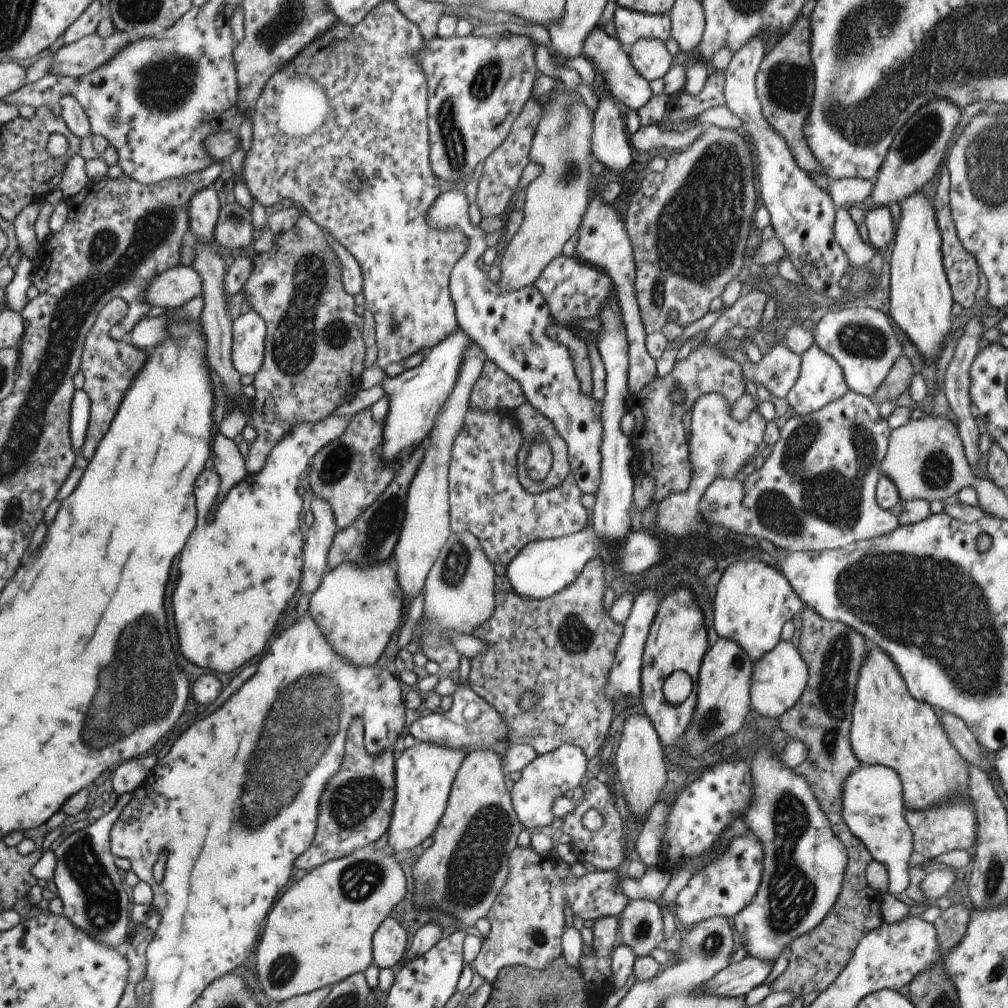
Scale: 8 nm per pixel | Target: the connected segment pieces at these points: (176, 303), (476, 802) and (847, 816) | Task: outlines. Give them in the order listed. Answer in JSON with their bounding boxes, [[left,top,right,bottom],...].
[[144,265,201,308],[412,748,520,926],[840,763,912,897]]

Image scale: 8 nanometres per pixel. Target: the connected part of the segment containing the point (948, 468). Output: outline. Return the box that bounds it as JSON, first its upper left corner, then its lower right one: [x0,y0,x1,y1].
[880,414,973,501]

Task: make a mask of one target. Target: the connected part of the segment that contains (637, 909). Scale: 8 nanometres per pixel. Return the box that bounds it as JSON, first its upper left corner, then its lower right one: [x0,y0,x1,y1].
[617,901,664,958]

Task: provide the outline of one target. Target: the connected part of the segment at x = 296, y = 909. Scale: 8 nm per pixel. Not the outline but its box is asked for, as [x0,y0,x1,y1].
[255,846,405,1003]

